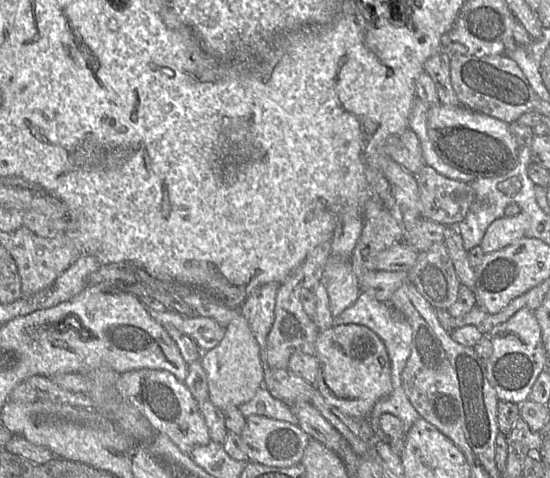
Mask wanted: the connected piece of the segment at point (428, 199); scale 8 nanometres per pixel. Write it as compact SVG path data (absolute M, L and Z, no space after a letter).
M425 165L414 175L419 189L420 216L444 226L463 221L475 200L468 183L448 179Z

